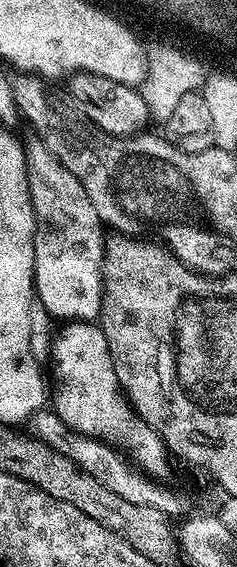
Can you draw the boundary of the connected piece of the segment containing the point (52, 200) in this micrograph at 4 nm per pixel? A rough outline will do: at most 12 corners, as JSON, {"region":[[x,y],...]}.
{"region":[[38,133],[21,134],[33,284],[53,317],[101,314],[105,226],[77,217]]}

